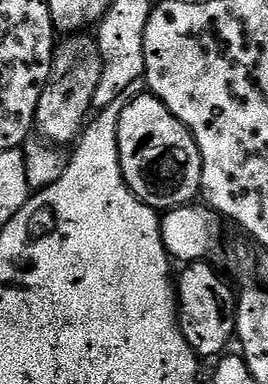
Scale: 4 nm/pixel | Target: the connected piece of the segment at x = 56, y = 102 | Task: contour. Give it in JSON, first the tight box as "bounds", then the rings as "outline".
{"bounds":[34,34,104,146],"outline":[[[80,34],[65,35],[57,43],[56,51],[52,53],[50,78],[42,90],[42,98],[38,98],[34,128],[37,133],[41,132],[45,136],[41,137],[52,146],[68,143],[71,145],[84,131],[92,108],[94,90],[98,88],[98,78],[102,76],[104,63],[100,58],[97,37],[76,35]]]}

